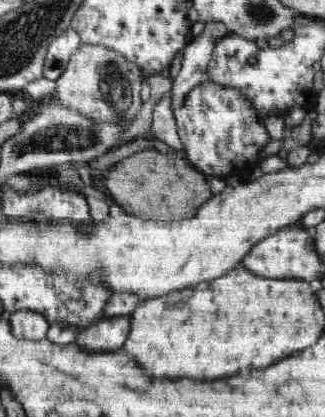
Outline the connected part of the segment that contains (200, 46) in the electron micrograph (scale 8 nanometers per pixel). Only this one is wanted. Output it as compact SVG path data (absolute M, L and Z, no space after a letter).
M208 22L197 38L192 38L183 52L182 68L173 79L172 109L183 106L186 94L204 83L207 77L208 62L216 43L230 31L222 22Z

